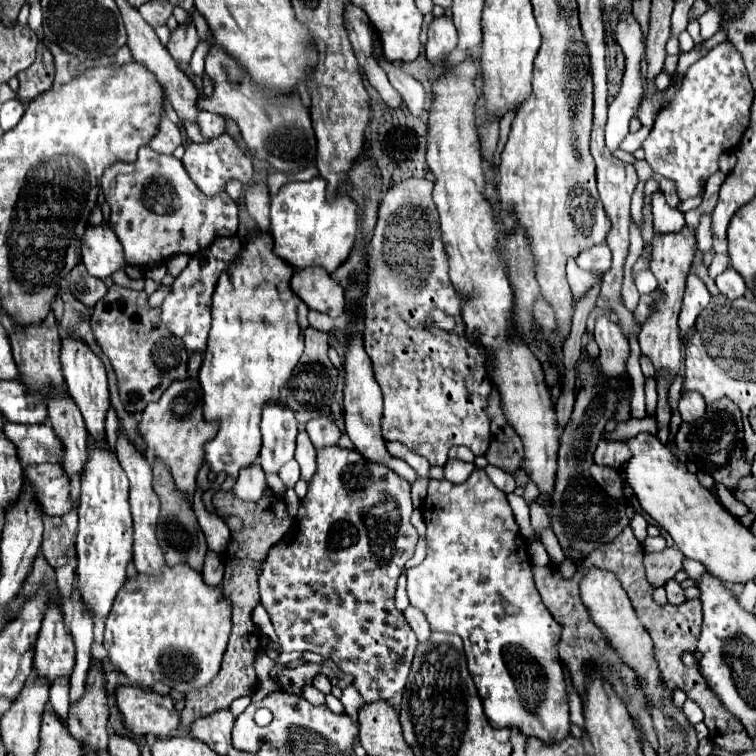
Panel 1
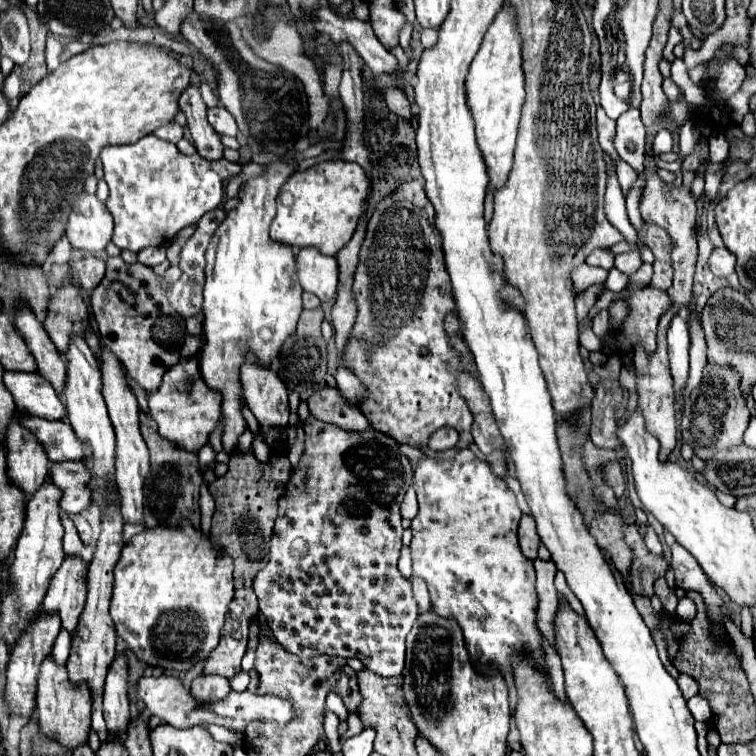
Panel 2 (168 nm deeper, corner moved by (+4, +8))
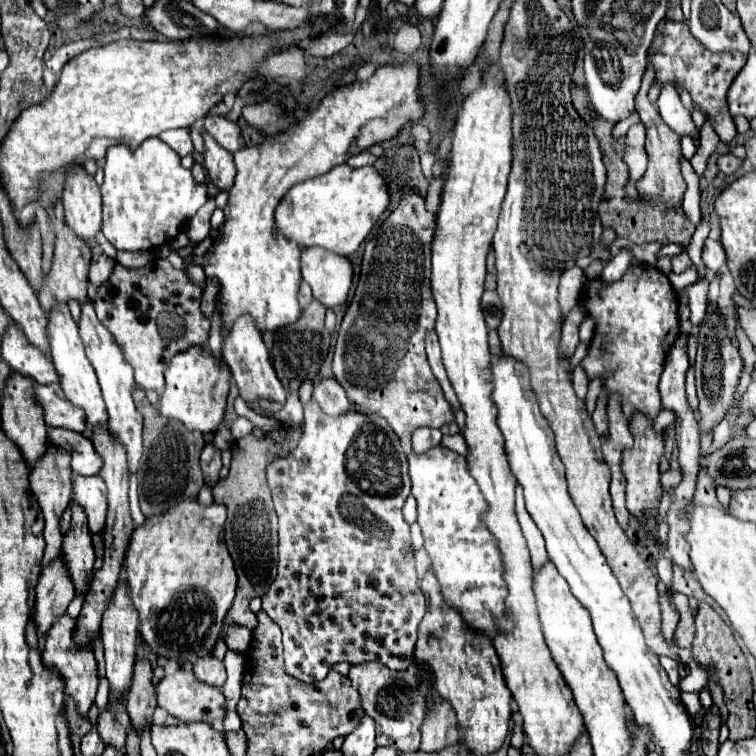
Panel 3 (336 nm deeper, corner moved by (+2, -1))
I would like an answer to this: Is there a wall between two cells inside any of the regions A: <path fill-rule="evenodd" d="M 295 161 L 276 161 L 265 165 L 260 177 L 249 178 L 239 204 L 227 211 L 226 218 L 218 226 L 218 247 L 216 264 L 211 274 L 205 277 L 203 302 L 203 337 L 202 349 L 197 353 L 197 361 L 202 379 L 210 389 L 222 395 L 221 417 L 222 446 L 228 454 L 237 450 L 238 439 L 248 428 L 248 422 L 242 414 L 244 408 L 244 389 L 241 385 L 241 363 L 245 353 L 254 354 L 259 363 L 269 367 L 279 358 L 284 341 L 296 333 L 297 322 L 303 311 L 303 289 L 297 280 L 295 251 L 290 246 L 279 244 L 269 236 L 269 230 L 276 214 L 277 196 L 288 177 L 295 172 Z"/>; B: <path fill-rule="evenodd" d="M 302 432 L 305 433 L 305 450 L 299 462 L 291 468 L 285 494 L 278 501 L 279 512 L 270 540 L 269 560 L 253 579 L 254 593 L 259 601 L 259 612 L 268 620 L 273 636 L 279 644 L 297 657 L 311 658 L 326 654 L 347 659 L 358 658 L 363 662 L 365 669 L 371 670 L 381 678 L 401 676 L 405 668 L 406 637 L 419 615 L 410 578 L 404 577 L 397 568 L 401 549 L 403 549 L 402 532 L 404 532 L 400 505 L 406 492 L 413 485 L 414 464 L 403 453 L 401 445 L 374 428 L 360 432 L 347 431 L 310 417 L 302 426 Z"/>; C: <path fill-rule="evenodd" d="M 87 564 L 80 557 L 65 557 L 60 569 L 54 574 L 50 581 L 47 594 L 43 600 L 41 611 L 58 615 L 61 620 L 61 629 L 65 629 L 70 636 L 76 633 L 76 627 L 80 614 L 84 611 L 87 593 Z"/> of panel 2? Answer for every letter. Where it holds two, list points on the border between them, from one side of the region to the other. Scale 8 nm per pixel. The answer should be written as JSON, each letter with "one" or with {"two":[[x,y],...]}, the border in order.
{"A":"one","B":"one","C":"one"}

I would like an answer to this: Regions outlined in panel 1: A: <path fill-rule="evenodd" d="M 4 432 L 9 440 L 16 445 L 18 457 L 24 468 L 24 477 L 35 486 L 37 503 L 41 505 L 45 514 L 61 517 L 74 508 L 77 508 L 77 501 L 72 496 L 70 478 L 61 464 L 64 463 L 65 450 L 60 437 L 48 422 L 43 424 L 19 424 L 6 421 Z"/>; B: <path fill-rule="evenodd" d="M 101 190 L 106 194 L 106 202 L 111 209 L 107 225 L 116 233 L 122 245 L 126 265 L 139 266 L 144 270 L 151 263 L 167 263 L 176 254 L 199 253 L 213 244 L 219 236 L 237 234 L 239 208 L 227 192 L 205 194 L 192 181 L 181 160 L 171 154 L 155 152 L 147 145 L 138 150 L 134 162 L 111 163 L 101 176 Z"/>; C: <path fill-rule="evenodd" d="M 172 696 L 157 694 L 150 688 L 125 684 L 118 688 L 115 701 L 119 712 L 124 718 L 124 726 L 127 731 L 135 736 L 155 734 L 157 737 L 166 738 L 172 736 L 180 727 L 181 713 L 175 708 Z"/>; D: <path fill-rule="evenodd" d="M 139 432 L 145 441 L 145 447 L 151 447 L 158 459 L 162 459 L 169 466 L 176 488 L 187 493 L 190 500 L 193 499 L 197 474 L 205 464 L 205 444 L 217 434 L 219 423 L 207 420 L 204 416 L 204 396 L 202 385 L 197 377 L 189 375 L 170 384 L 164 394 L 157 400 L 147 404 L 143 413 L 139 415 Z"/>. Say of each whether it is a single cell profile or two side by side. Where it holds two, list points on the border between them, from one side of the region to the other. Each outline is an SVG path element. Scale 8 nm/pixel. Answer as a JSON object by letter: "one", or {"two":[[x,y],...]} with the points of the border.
{"A":{"two":[[60,465],[58,463],[42,462],[39,464],[28,464],[24,468]]},"B":"one","C":"one","D":"one"}

